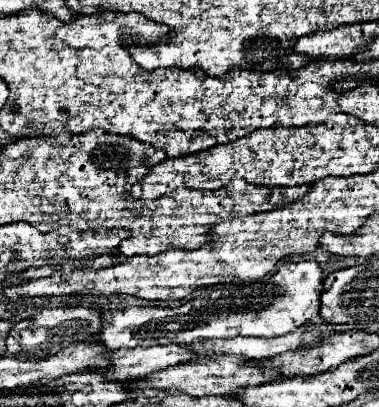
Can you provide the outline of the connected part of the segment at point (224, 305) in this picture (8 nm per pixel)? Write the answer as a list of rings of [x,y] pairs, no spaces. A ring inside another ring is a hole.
[[[286,261],[280,265],[280,269],[274,273],[274,275],[268,275],[266,279],[258,281],[258,283],[242,283],[242,285],[212,285],[212,287],[206,287],[202,295],[198,295],[196,299],[192,301],[186,301],[178,307],[128,307],[124,311],[102,311],[102,333],[98,333],[98,337],[92,337],[92,339],[98,339],[102,341],[110,351],[116,351],[116,349],[122,349],[122,347],[152,347],[152,345],[168,345],[168,343],[182,343],[182,345],[188,345],[192,341],[198,341],[198,339],[232,339],[232,337],[238,337],[238,335],[250,335],[250,337],[278,337],[278,335],[286,335],[286,333],[292,333],[294,329],[302,327],[306,321],[310,321],[314,315],[320,313],[320,293],[322,293],[322,281],[324,281],[324,273],[320,269],[320,265],[316,261]]]

